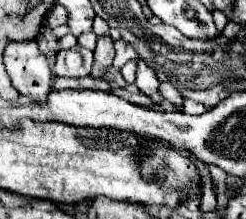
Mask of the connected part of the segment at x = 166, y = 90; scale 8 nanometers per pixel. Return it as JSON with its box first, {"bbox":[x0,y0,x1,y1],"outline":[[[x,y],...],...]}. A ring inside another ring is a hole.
{"bbox":[161,83,183,111],"outline":[[[161,83],[161,95],[169,101],[169,103],[173,103],[175,105],[175,111],[183,111],[183,97],[181,97],[181,93],[171,85],[171,83]]]}

